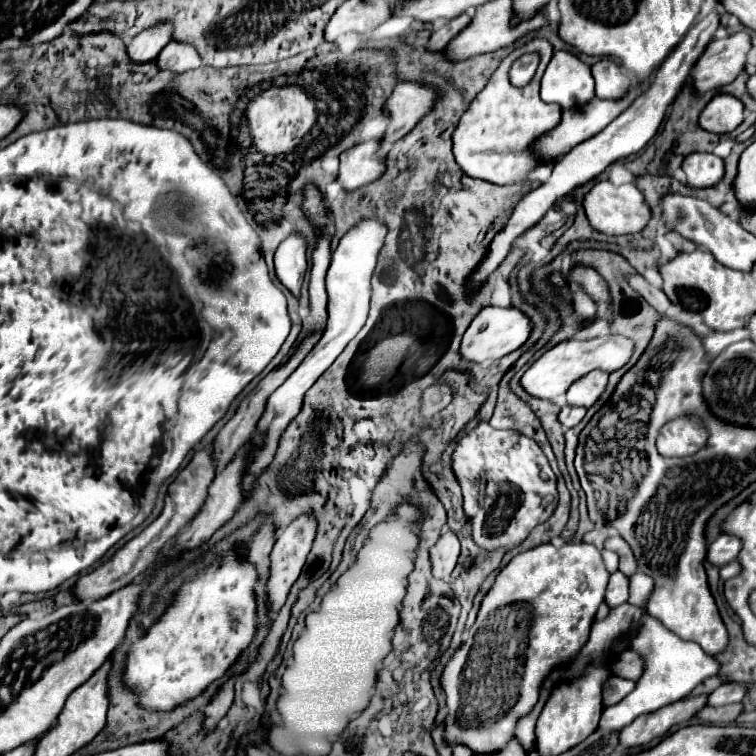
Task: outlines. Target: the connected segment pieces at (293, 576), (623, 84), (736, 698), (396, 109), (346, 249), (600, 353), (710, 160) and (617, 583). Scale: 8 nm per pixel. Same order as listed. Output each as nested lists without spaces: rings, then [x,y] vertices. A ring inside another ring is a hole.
[[[299,517],[295,519],[275,541],[273,545],[273,551],[271,551],[271,575],[269,575],[269,581],[265,585],[265,591],[267,591],[267,597],[269,597],[269,617],[275,619],[277,611],[285,605],[285,599],[287,599],[287,593],[291,589],[291,585],[297,581],[297,577],[301,575],[301,569],[305,565],[305,559],[311,551],[311,543],[315,539],[315,529],[317,529],[317,523],[313,517]]]
[[[603,57],[597,61],[593,67],[593,77],[595,77],[595,95],[601,99],[617,99],[623,97],[631,85],[629,77],[621,71],[621,67],[609,59]]]
[[[723,683],[719,685],[711,695],[707,705],[709,707],[721,707],[721,705],[731,705],[731,703],[741,703],[741,699],[745,697],[747,687],[739,685],[739,683]]]
[[[413,81],[397,83],[389,101],[385,101],[385,113],[389,115],[389,127],[385,129],[381,143],[393,145],[403,135],[407,135],[415,123],[431,109],[435,103],[435,91]]]
[[[363,219],[359,221],[347,235],[341,239],[339,247],[333,251],[331,267],[327,271],[327,293],[329,293],[329,319],[327,327],[313,345],[313,349],[307,353],[307,357],[301,361],[301,365],[269,395],[265,411],[261,419],[257,421],[257,429],[251,437],[251,447],[247,451],[247,463],[245,463],[245,477],[243,481],[243,497],[249,497],[255,485],[255,479],[267,469],[267,465],[273,461],[275,451],[279,447],[279,439],[293,417],[301,411],[303,397],[309,391],[309,387],[319,379],[319,375],[337,359],[337,355],[347,347],[347,343],[359,333],[359,329],[365,325],[367,311],[369,311],[369,299],[371,299],[371,275],[377,267],[377,257],[385,241],[385,225],[375,219]]]
[[[605,335],[599,339],[589,339],[589,341],[561,341],[557,343],[553,349],[545,351],[519,379],[519,385],[533,397],[537,399],[557,399],[563,397],[565,391],[569,389],[569,385],[573,381],[577,381],[577,377],[583,377],[585,373],[593,371],[593,369],[603,369],[607,373],[623,367],[633,351],[633,341],[629,341],[627,337],[621,335]]]
[[[691,153],[683,161],[683,171],[691,187],[711,187],[725,175],[723,159],[713,153]]]
[[[615,571],[607,585],[605,603],[609,605],[609,609],[613,609],[613,607],[623,605],[627,599],[629,599],[629,579],[621,571]]]

